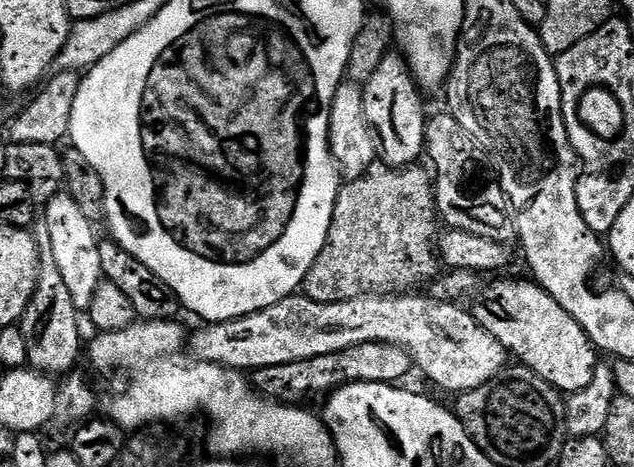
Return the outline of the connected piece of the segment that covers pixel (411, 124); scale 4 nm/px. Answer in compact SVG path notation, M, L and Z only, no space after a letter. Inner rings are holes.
M389 52L385 60L381 60L377 72L373 72L373 76L369 76L369 80L362 83L362 88L365 120L369 120L375 140L379 144L378 161L393 170L416 165L420 161L419 157L422 154L424 157L425 154L429 114L428 111L423 111L424 95L411 74L406 57Z

